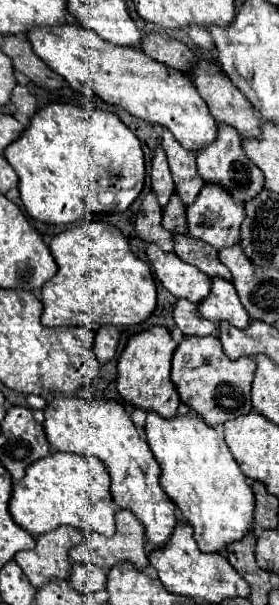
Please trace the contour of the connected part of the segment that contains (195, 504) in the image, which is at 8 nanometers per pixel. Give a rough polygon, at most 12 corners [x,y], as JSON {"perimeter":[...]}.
{"perimeter":[[146,412],[160,486],[204,552],[254,526],[254,494],[196,412]]}

